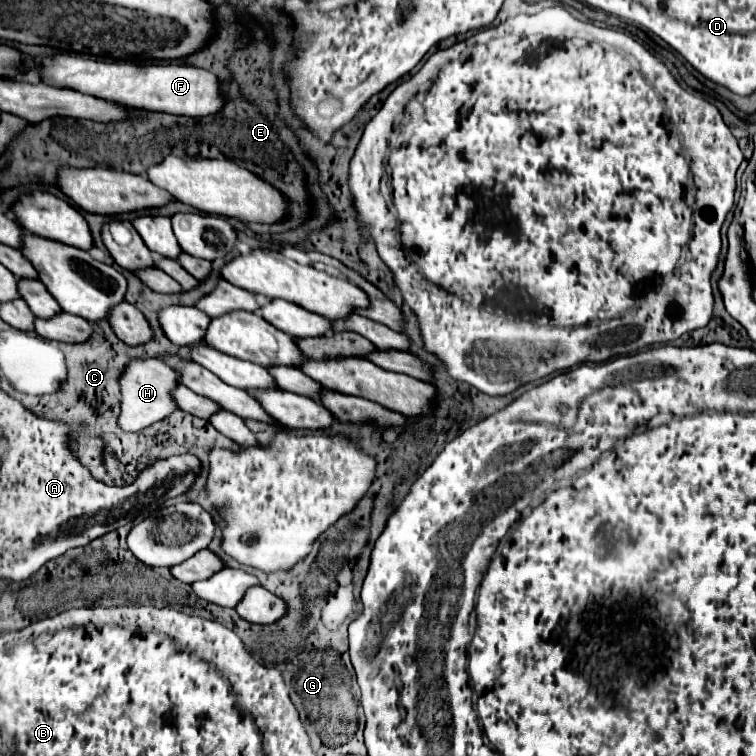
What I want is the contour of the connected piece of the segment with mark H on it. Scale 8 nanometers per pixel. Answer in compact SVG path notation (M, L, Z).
M131 360L119 380L121 386L121 416L119 426L127 432L139 432L177 410L177 402L171 396L171 390L177 388L177 372L161 360Z

